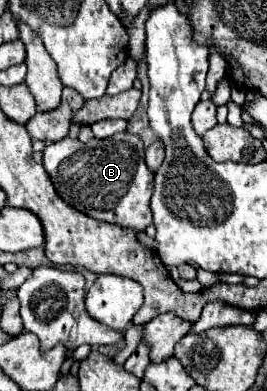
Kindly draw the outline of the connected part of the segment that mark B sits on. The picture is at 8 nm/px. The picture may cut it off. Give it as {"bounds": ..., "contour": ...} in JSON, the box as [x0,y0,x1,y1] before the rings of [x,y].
{"bounds":[43,131,153,231],"contour":[[[125,131],[109,139],[91,139],[87,143],[65,137],[45,147],[43,167],[51,175],[61,199],[89,217],[133,231],[145,231],[145,227],[151,225],[149,199],[153,193],[153,173],[145,165],[145,149],[139,135]]]}

